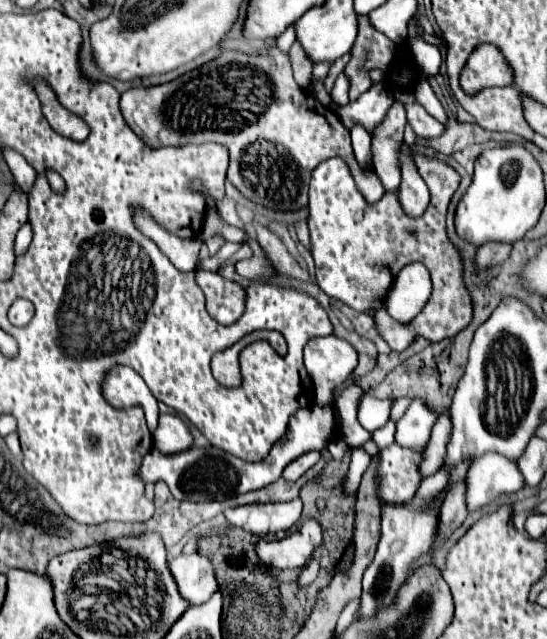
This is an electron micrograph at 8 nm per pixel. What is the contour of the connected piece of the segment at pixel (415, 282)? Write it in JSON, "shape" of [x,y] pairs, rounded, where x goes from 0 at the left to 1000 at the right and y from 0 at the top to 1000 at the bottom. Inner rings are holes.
{"shape":[[[773,412],[737,418],[707,463],[707,485],[718,499],[748,505],[788,465],[788,437]]]}

